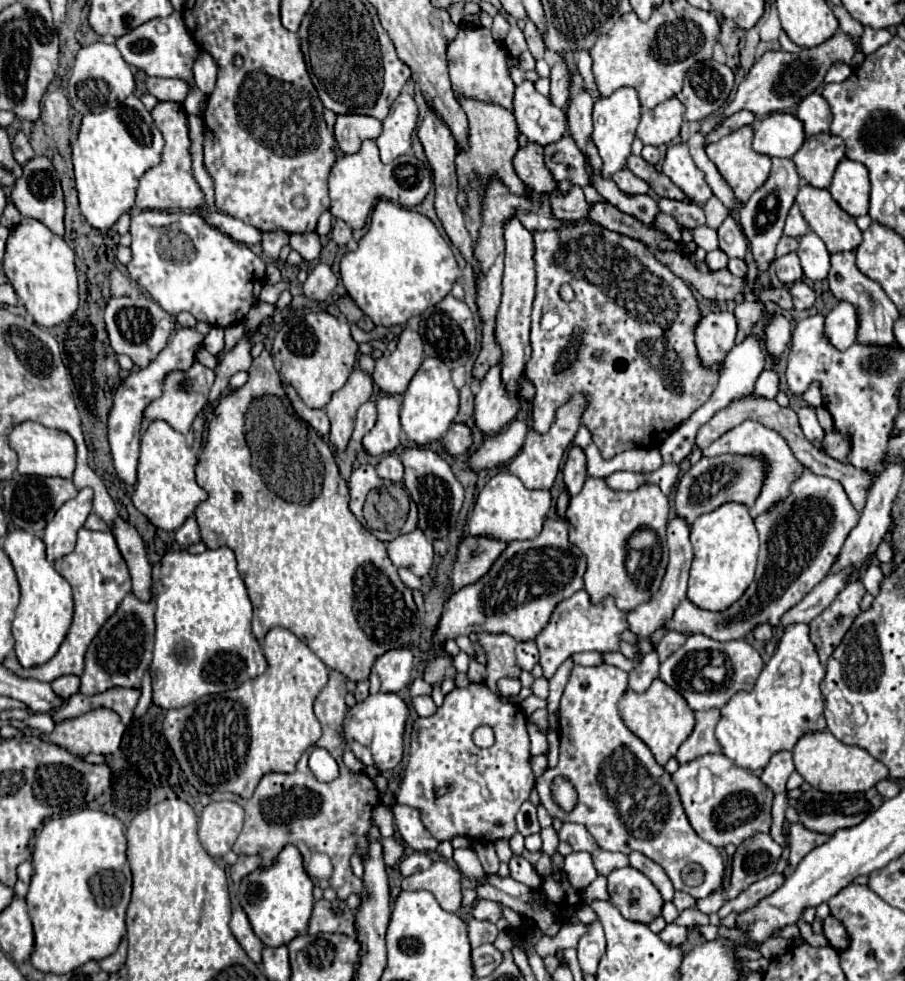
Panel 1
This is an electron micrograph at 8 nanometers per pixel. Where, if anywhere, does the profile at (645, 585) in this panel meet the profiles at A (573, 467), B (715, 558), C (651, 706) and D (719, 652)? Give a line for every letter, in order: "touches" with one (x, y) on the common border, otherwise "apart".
A: touches (580, 490)
B: apart
C: apart
D: apart

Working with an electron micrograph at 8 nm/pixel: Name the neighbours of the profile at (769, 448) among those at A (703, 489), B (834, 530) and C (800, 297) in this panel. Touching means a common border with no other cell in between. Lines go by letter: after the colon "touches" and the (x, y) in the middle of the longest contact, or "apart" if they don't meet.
A: touches (746, 454)
B: touches (783, 497)
C: apart

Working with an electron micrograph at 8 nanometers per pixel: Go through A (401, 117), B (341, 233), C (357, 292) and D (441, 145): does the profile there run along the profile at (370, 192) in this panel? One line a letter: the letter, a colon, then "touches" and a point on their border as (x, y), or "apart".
A: touches (381, 159)
B: touches (344, 222)
C: touches (389, 200)
D: touches (431, 174)

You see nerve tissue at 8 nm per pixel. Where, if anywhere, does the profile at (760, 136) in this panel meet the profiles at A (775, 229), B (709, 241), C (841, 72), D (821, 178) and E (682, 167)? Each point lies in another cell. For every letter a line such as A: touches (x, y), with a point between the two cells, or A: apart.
A: touches (781, 157)
B: apart
C: apart
D: touches (799, 147)
E: apart

